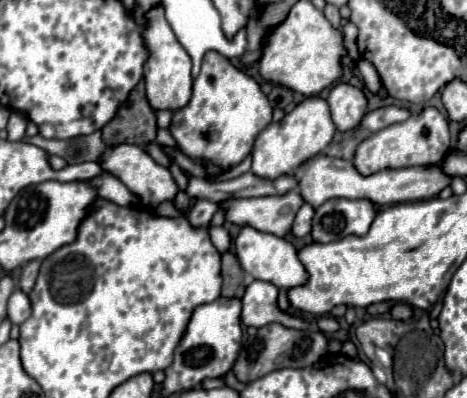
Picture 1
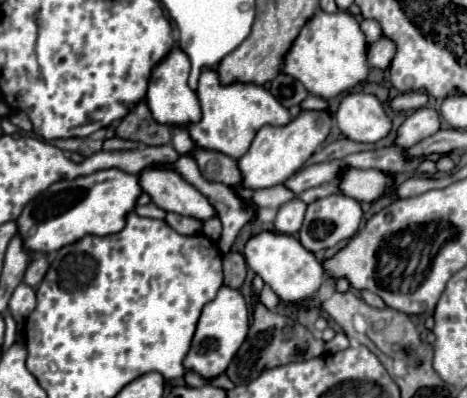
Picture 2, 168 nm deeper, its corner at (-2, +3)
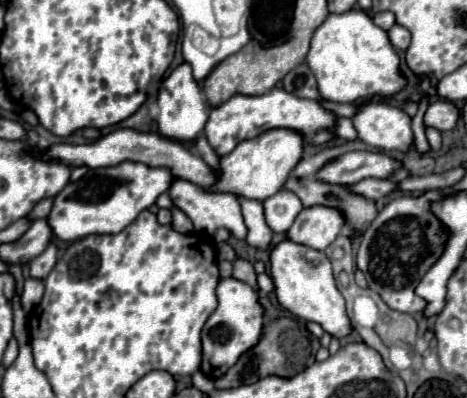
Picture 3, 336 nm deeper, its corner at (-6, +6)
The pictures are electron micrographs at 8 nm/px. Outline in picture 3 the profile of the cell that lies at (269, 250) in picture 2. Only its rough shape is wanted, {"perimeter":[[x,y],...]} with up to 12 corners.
{"perimeter":[[270,250],[278,302],[332,338],[352,334],[324,252]]}

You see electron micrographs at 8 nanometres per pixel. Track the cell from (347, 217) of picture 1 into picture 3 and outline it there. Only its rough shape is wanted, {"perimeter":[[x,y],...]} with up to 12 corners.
{"perimeter":[[310,206],[286,238],[314,250],[336,240],[344,218],[338,210]]}

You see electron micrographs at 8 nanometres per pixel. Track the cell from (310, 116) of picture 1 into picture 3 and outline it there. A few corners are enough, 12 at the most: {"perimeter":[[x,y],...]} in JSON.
{"perimeter":[[284,128],[220,158],[212,190],[262,202],[284,186],[302,136]]}

